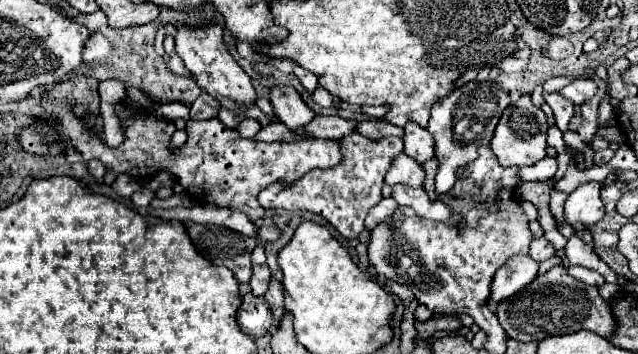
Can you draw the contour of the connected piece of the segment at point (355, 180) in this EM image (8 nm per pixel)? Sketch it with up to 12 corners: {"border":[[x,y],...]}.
{"border":[[353,132],[341,162],[259,192],[263,208],[323,216],[343,238],[365,228],[403,140]]}

